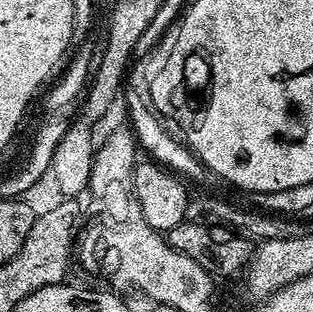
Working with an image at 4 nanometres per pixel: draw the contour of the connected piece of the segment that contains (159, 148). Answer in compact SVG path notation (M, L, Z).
M174 23L166 30L160 42L155 45L151 52L138 57L130 67L127 76L127 85L123 94L127 100L127 108L131 122L129 122L132 133L138 142L138 145L148 151L146 152L156 163L169 168L176 175L183 177L190 183L201 182L205 180L206 184L211 186L218 183L219 178L184 143L175 137L160 120L156 112L152 109L152 105L148 101L150 85L155 82L155 74L158 67L165 61L165 53L170 46L173 45L173 40L179 38L180 23Z

